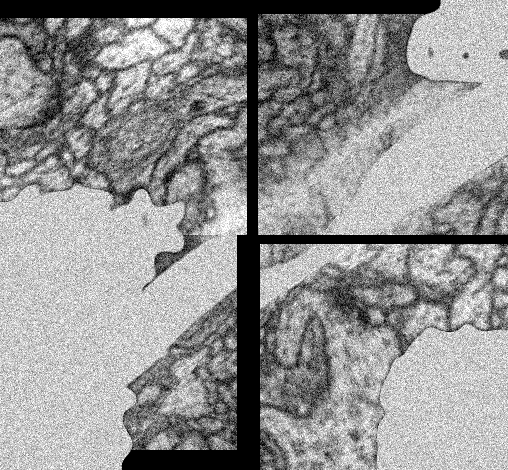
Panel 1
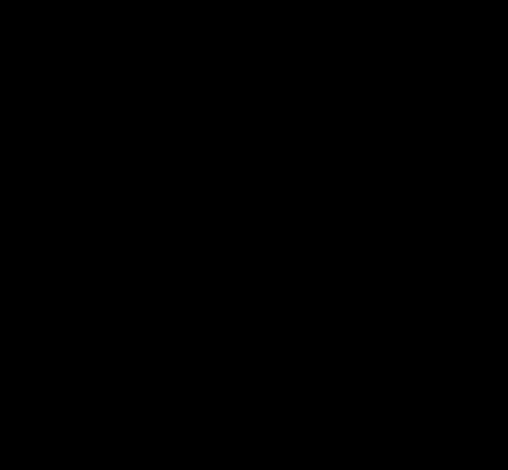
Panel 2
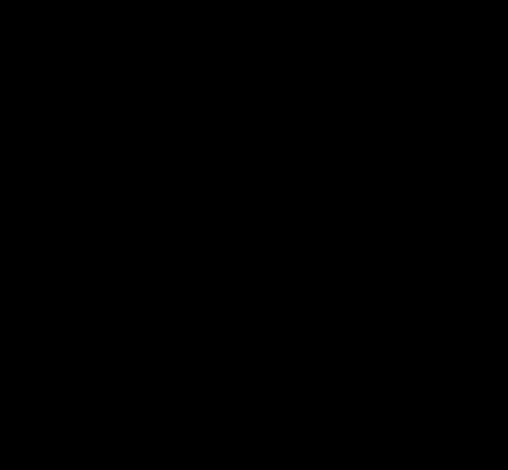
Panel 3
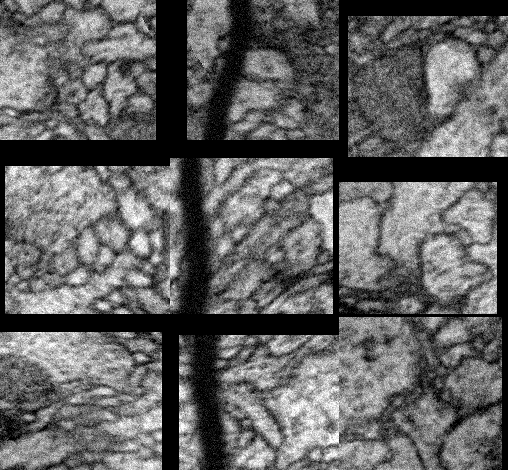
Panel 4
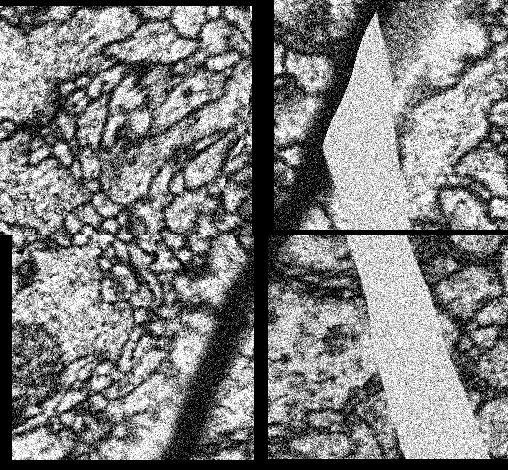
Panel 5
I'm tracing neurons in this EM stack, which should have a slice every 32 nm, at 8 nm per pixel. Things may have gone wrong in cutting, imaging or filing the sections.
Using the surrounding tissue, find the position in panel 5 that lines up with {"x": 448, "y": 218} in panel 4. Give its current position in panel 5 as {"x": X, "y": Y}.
{"x": 461, "y": 170}

